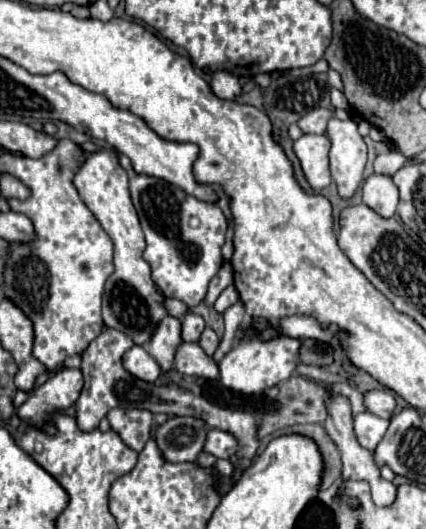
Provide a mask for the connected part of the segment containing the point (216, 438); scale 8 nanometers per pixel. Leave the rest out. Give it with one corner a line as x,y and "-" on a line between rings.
212,429
208,431
206,435
206,443
204,443
204,451
218,457
218,459
226,459
228,455
234,455
238,449
236,445
236,439
226,433
226,431
218,431
218,429

